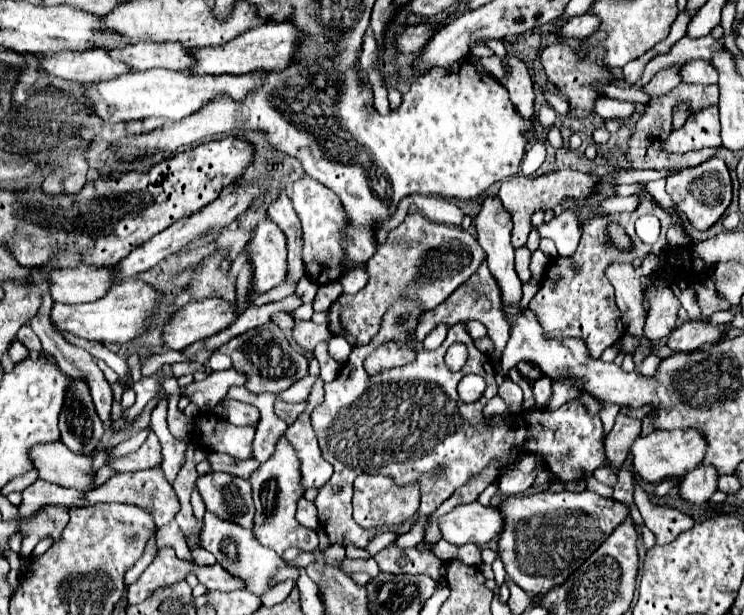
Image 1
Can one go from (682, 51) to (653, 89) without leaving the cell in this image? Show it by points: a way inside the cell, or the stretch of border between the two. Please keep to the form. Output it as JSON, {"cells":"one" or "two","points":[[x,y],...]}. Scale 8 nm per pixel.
{"cells":"two","points":[[644,90],[645,86],[651,81],[651,78],[659,70],[664,70],[674,65],[683,66]]}

